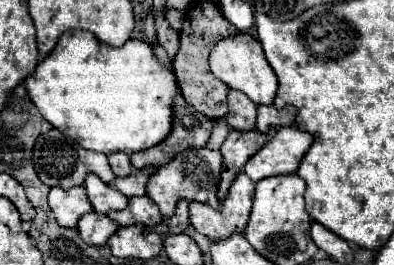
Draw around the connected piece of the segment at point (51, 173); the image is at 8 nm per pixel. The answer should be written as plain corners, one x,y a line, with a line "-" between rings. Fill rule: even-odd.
52,128
52,130
46,132
46,134
42,134
42,136
36,140
36,146
34,146
34,164
36,164
36,172
38,172
40,180
42,180
46,186
74,188
74,186
80,186
90,172
94,172
96,176
100,176
106,184
116,178
114,172
110,170
108,158
106,158
104,154
90,152
90,150
78,146
76,142
68,140
68,138
66,138
60,130
56,130
56,128

